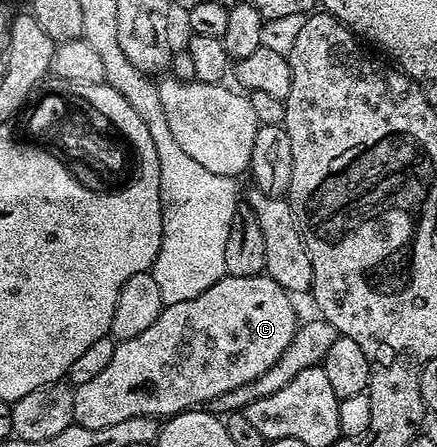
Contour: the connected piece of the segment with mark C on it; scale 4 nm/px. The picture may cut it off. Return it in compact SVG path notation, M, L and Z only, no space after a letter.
M226 274L194 300L166 304L159 318L155 318L154 324L147 326L139 338L127 338L117 344L110 364L97 377L73 388L73 423L87 426L87 430L99 430L136 416L168 418L177 412L208 405L216 396L227 394L227 390L235 390L235 386L243 386L259 378L259 374L271 370L271 366L279 362L283 350L287 350L298 330L299 319L293 309L293 300L294 297L270 276Z

